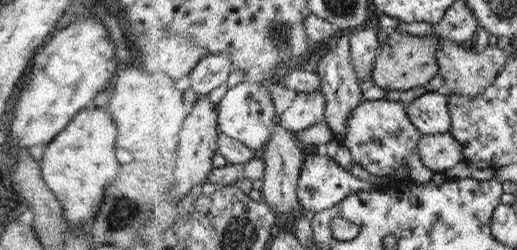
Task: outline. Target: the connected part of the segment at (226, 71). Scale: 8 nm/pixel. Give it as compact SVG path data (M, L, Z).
M228 53L209 54L203 58L190 75L193 91L204 96L227 84L234 69L233 58Z

